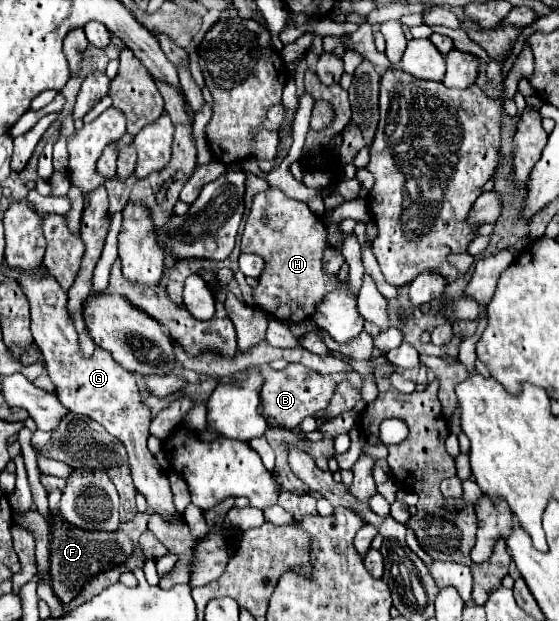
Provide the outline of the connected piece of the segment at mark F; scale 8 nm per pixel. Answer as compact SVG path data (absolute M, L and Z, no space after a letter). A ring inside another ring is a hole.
M54 517L50 531L52 531L52 535L50 535L50 541L52 541L50 573L52 573L54 593L58 595L58 599L62 603L70 603L78 595L84 581L88 581L92 575L124 563L128 559L128 555L132 553L132 541L124 531L90 533L90 531L82 531L82 529L66 525L60 517Z

